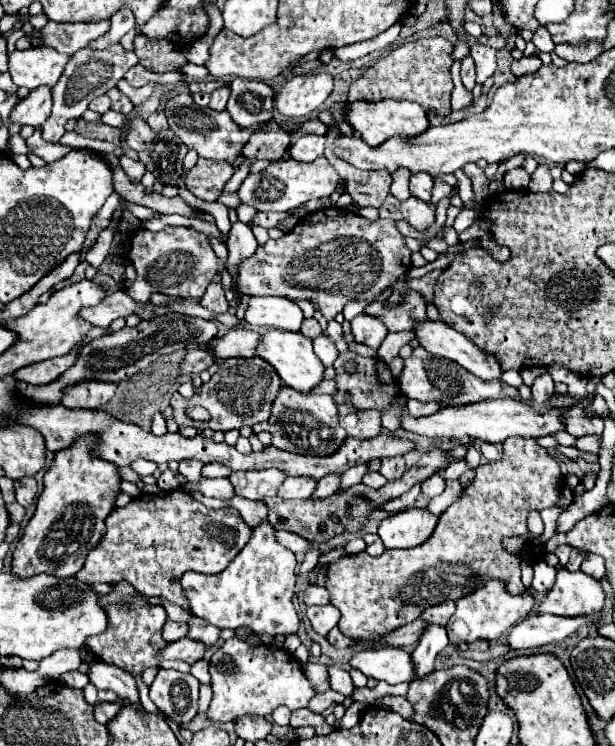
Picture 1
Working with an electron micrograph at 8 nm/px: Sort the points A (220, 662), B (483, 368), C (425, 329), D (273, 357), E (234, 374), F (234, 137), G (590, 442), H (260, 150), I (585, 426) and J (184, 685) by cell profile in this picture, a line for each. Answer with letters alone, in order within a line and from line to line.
A
B C
D
E
F
G
H
I
J

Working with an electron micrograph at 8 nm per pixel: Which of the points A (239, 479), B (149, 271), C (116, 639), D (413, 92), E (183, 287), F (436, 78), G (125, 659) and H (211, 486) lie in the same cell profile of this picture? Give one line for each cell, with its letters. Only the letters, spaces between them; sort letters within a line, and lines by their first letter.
A
B E
C G
D F
H

